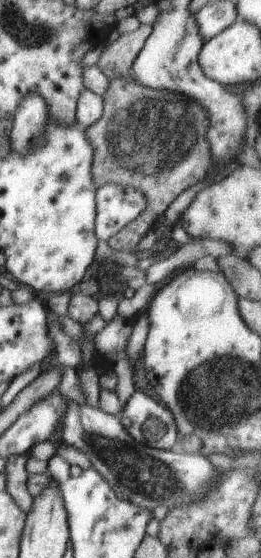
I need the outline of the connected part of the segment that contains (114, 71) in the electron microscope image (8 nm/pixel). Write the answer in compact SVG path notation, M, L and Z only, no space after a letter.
M141 24L135 32L122 34L115 42L108 42L96 65L110 80L128 78L130 68L145 46L152 30L152 27Z

